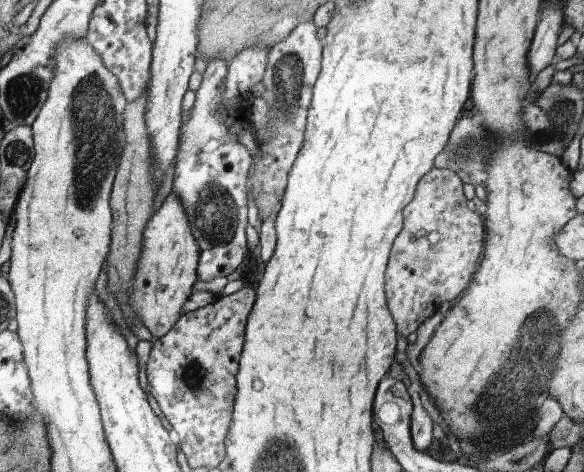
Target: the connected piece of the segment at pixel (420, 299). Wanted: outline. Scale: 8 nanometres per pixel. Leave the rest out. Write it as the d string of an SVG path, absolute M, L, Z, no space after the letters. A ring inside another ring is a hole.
M436 168L428 173L428 177L424 177L424 181L420 181L420 193L416 193L416 201L408 205L408 215L404 215L408 221L404 221L400 241L394 241L386 273L388 311L395 318L396 327L403 339L408 339L434 313L445 312L447 308L456 305L475 280L480 261L484 259L484 249L487 248L488 227L482 206L475 205L479 207L472 209L468 200L464 191L464 177L448 168Z

